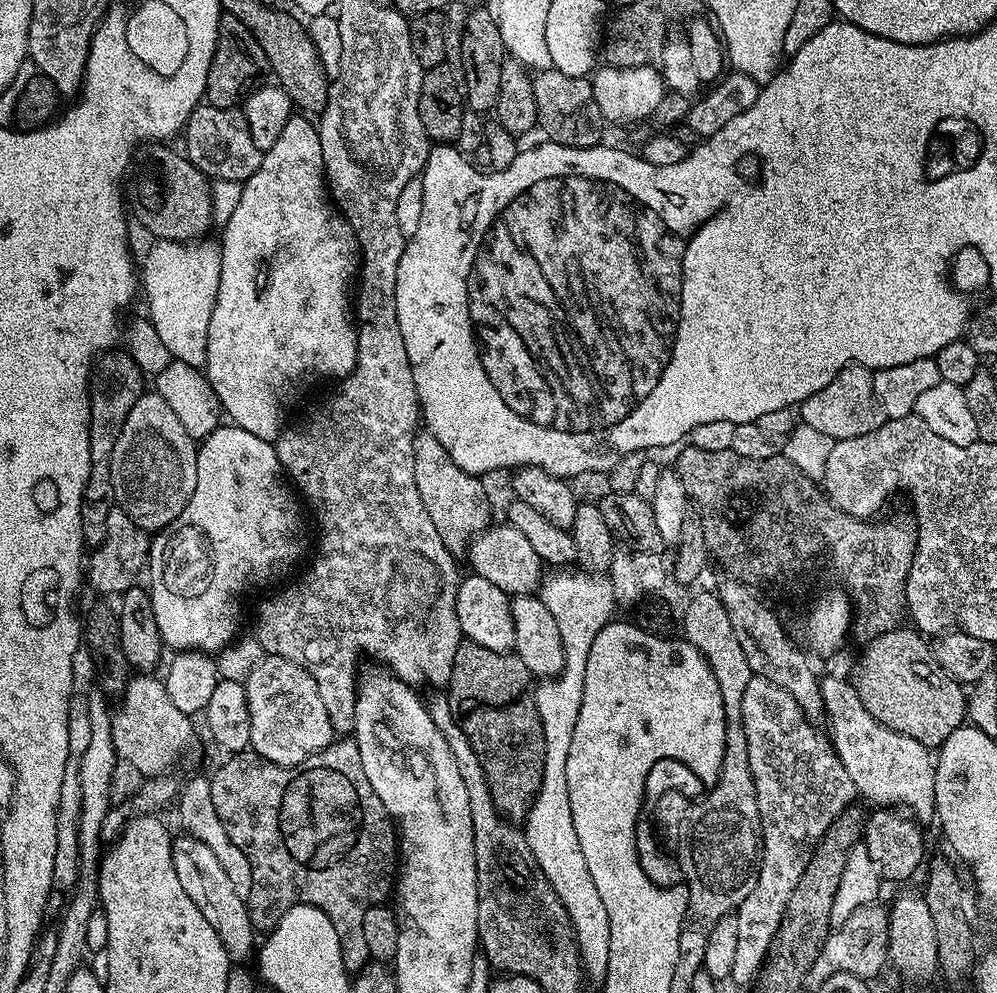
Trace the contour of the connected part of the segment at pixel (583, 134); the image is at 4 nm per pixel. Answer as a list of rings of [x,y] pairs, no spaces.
[[[549,66],[537,71],[532,79],[534,106],[538,106],[536,123],[553,144],[565,144],[571,148],[589,148],[597,143],[596,120],[598,109],[592,87],[585,77],[570,77]]]

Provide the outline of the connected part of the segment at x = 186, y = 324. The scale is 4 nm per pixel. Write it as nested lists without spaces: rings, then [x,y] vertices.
[[[207,238],[197,239],[195,242],[181,242],[178,240],[162,240],[157,239],[156,245],[152,248],[152,253],[148,256],[148,261],[145,262],[144,268],[142,264],[142,292],[148,295],[148,316],[151,326],[157,331],[157,334],[162,338],[162,343],[169,350],[172,360],[181,360],[182,363],[188,364],[192,368],[203,369],[206,365],[206,342],[210,334],[210,318],[214,314],[214,302],[218,298],[218,282],[220,281],[220,244],[214,242],[211,244]]]

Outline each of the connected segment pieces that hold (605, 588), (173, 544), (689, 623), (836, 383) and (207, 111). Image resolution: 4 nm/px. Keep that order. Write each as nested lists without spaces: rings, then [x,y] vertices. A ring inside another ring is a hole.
[[[560,570],[557,576],[543,581],[542,599],[544,605],[554,614],[554,622],[558,622],[558,634],[562,634],[564,647],[564,665],[559,676],[545,679],[535,685],[536,709],[542,722],[544,735],[544,769],[540,775],[540,788],[536,791],[536,798],[532,802],[532,809],[528,811],[526,823],[522,831],[528,839],[527,851],[540,875],[545,876],[566,914],[570,918],[576,934],[576,948],[580,952],[580,963],[583,971],[589,977],[603,977],[608,971],[608,951],[610,950],[610,922],[606,918],[606,906],[598,898],[598,884],[590,878],[590,870],[586,866],[586,858],[582,858],[582,846],[578,846],[578,834],[574,834],[574,818],[570,814],[570,794],[566,790],[566,758],[570,754],[570,741],[574,739],[574,722],[578,722],[578,710],[582,706],[582,690],[586,678],[586,658],[590,654],[590,646],[596,635],[613,619],[612,608],[614,599],[612,595],[611,579],[600,574],[589,574],[584,570]]]
[[[235,426],[227,427],[216,427],[210,435],[199,441],[196,450],[198,482],[194,482],[194,494],[190,494],[182,514],[172,523],[172,527],[167,529],[166,534],[157,535],[153,539],[157,539],[152,544],[152,584],[150,583],[154,618],[158,622],[160,637],[163,638],[165,645],[172,650],[199,650],[216,654],[220,649],[227,648],[237,635],[235,632],[236,619],[240,616],[240,595],[247,590],[248,584],[270,575],[275,568],[284,568],[287,564],[294,563],[300,556],[300,512],[296,509],[295,502],[292,501],[293,493],[290,491],[289,485],[282,479],[280,459],[275,447],[269,441],[250,434],[250,430],[242,430]]]
[[[715,591],[700,592],[689,602],[684,616],[682,612],[682,636],[706,658],[714,678],[718,680],[718,690],[722,692],[724,710],[734,712],[736,704],[742,704],[738,700],[742,700],[746,695],[746,686],[753,674],[750,662],[746,662],[746,654],[738,642],[738,634],[734,634],[734,626],[730,626],[730,614],[726,614]],[[726,702],[730,702],[730,706],[726,706]]]
[[[848,364],[822,390],[810,394],[810,398],[798,405],[799,423],[826,434],[834,442],[846,438],[858,438],[870,434],[882,423],[882,413],[872,386],[872,372],[863,364]]]
[[[201,102],[188,115],[187,132],[187,159],[197,165],[201,172],[205,174],[211,173],[212,164],[217,164],[224,171],[221,173],[226,174],[227,179],[243,182],[260,171],[262,152],[261,149],[256,147],[244,113],[239,107]]]

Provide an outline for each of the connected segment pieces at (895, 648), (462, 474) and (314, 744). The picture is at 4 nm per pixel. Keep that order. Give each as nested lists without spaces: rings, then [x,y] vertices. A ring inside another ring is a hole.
[[[901,626],[883,632],[865,644],[868,645],[850,675],[862,706],[890,730],[914,738],[929,750],[939,749],[965,723],[965,689],[940,669],[929,641],[915,627]]]
[[[421,431],[415,441],[414,477],[422,503],[449,551],[453,554],[463,553],[474,537],[489,527],[491,521],[488,520],[492,512],[488,509],[488,496],[484,493],[485,481],[459,468],[448,456],[442,442],[438,442],[431,432]]]
[[[265,654],[242,682],[250,710],[250,748],[278,766],[298,766],[333,743],[330,715],[318,692],[316,677],[281,656]]]

